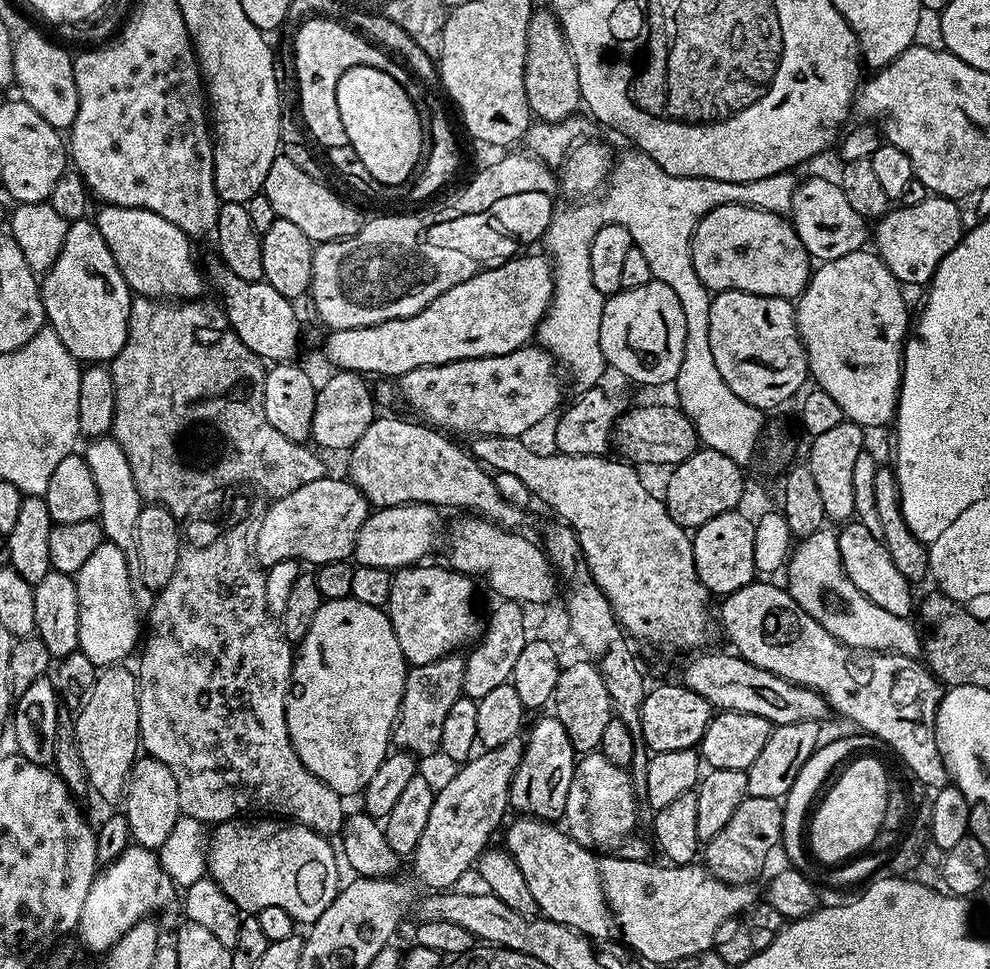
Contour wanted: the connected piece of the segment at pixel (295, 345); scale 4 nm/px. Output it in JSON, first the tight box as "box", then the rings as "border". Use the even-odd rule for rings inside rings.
{"box":[210,262,300,362],"border":[[[216,262],[213,266],[210,284],[220,291],[218,300],[224,309],[224,315],[228,317],[228,326],[238,334],[246,350],[250,350],[265,362],[292,362],[297,359],[296,355],[300,352],[300,320],[296,317],[295,306],[292,305],[295,303],[289,297],[278,294],[278,290],[274,290],[274,286],[270,286],[265,279],[238,278],[238,274],[234,274],[234,270],[227,268],[223,262]]]}

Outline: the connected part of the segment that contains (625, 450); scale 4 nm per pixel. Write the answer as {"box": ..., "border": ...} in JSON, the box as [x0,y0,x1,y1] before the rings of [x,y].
{"box":[614,404,701,466],"border":[[[644,404],[641,408],[629,407],[616,420],[614,448],[625,461],[633,465],[668,464],[675,466],[686,462],[701,447],[700,436],[692,419],[684,409],[672,404]]]}

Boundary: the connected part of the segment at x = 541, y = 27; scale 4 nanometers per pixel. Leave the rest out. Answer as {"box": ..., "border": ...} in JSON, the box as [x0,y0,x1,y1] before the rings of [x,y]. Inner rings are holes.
{"box":[526,7,581,124],"border":[[[537,7],[530,18],[530,26],[526,30],[526,98],[528,109],[537,121],[546,124],[561,124],[564,120],[573,119],[577,115],[576,107],[581,107],[580,75],[574,62],[574,54],[564,37],[558,18],[547,7]]]}

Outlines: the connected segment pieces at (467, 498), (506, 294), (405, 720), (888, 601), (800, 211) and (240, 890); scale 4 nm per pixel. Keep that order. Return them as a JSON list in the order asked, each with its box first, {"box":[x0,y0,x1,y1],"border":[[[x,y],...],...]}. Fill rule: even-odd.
[{"box":[347,414,526,529],"border":[[[384,414],[377,415],[372,424],[366,426],[366,434],[362,434],[362,438],[358,438],[358,442],[350,449],[349,456],[352,457],[348,460],[349,473],[347,472],[347,475],[352,483],[358,486],[358,490],[362,490],[369,505],[373,509],[402,506],[403,504],[431,504],[439,506],[441,509],[465,508],[463,510],[465,513],[490,520],[502,528],[519,529],[518,526],[526,515],[525,509],[506,502],[506,498],[502,498],[502,494],[498,494],[498,486],[493,473],[477,460],[467,447],[459,448],[455,444],[457,441],[451,435],[445,434],[427,423],[412,420],[399,420],[396,416],[384,416]]]},{"box":[324,254,554,378],"border":[[[528,254],[517,255],[504,264],[474,274],[474,278],[466,278],[466,282],[458,282],[458,286],[450,286],[450,290],[438,294],[438,298],[434,298],[434,302],[427,304],[418,314],[394,318],[374,326],[329,331],[324,340],[324,352],[333,364],[331,367],[342,372],[367,374],[369,377],[399,378],[410,374],[410,370],[458,362],[466,358],[501,356],[525,347],[535,337],[536,328],[548,313],[554,290],[554,269],[547,255],[524,255]]]},{"box":[392,654,464,758],"border":[[[449,654],[438,657],[434,662],[409,667],[400,712],[396,715],[396,727],[392,729],[392,738],[397,749],[411,752],[417,758],[440,752],[442,725],[446,722],[446,714],[450,714],[450,706],[460,700],[464,690],[464,662],[463,655]]]},{"box":[838,522,914,617],"border":[[[848,522],[841,528],[844,529],[838,532],[838,550],[844,559],[844,571],[854,586],[858,586],[858,590],[866,594],[874,606],[882,606],[882,610],[895,616],[911,617],[914,612],[913,585],[898,571],[898,566],[894,566],[894,558],[890,558],[890,550],[886,550],[883,540],[874,538],[859,522]]]},{"box":[790,176,870,262],"border":[[[812,176],[797,183],[790,219],[802,246],[816,262],[837,260],[842,258],[842,254],[861,251],[867,245],[864,243],[870,240],[869,221],[860,216],[858,210],[853,210],[850,202],[846,202],[846,194],[842,194],[839,183],[824,176]]]},{"box":[206,818,342,926],"border":[[[233,818],[224,820],[211,829],[210,839],[206,844],[208,854],[207,871],[211,879],[226,890],[226,894],[240,907],[241,913],[258,914],[266,906],[278,906],[290,914],[297,925],[311,926],[334,902],[337,892],[342,887],[340,880],[341,861],[337,849],[332,849],[333,841],[318,834],[306,826],[287,818]]]}]

